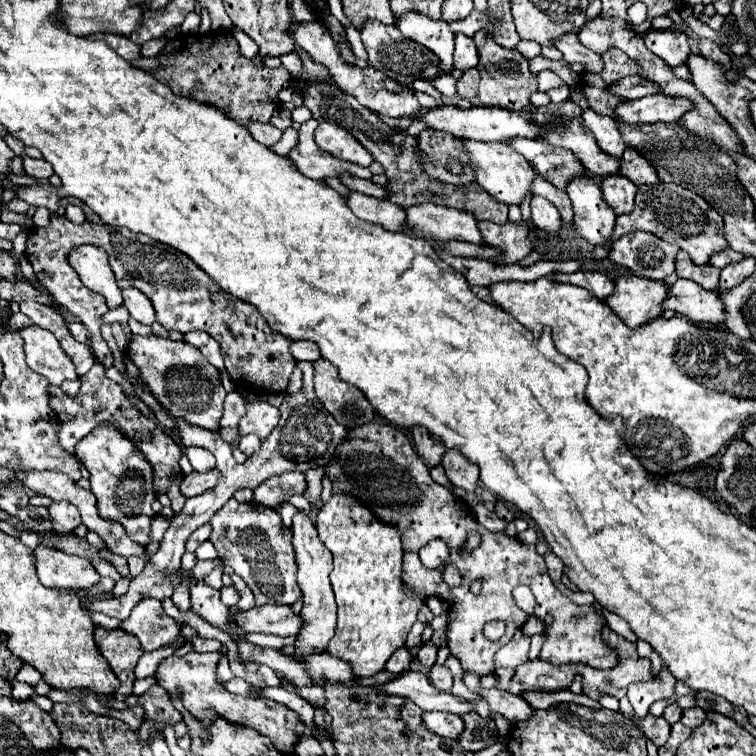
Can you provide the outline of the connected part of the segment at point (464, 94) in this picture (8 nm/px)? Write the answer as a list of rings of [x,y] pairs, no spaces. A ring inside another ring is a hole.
[[[477,68],[465,70],[463,78],[457,80],[457,94],[461,98],[471,100],[471,98],[477,96],[477,86],[479,86],[479,72],[477,72]]]

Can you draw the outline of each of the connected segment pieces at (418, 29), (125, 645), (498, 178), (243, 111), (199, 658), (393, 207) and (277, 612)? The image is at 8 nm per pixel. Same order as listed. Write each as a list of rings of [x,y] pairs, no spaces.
[[[399,16],[397,28],[403,36],[423,44],[439,58],[439,70],[449,74],[453,66],[453,40],[455,34],[449,30],[449,24],[443,20],[427,20],[427,16]]]
[[[97,628],[95,630],[95,642],[105,660],[109,662],[115,676],[121,680],[119,692],[115,692],[117,700],[127,700],[133,694],[133,682],[135,682],[135,666],[141,658],[143,650],[135,636],[119,630],[109,628]]]
[[[465,140],[463,142],[465,150],[471,156],[471,164],[475,168],[477,174],[477,182],[491,194],[495,196],[499,202],[511,206],[511,204],[521,204],[523,198],[527,194],[531,194],[531,184],[535,180],[535,170],[533,166],[519,156],[517,152],[513,152],[513,148],[509,144],[483,144],[483,142],[473,142],[473,140]]]
[[[229,32],[211,36],[195,36],[187,34],[185,38],[169,40],[163,50],[157,54],[159,68],[153,76],[167,84],[177,96],[195,98],[203,104],[211,104],[221,108],[227,116],[237,120],[239,124],[247,124],[249,120],[269,122],[271,114],[279,106],[277,92],[289,86],[291,74],[281,66],[277,70],[257,68],[253,60],[243,58],[239,52],[237,40]]]
[[[189,652],[185,656],[171,656],[167,658],[159,670],[155,672],[155,678],[159,680],[159,686],[163,686],[169,696],[177,696],[177,688],[181,688],[181,700],[183,700],[183,706],[199,718],[201,722],[201,740],[203,744],[209,742],[211,738],[211,732],[209,732],[209,726],[217,720],[217,718],[223,718],[223,720],[229,720],[231,724],[239,724],[239,726],[247,726],[247,728],[253,728],[257,730],[259,734],[267,734],[267,738],[271,738],[273,744],[279,744],[279,752],[285,752],[285,754],[295,754],[295,744],[303,738],[303,736],[315,736],[315,730],[307,728],[299,714],[289,710],[287,706],[283,704],[277,704],[275,700],[269,700],[269,698],[249,698],[249,696],[237,696],[237,694],[231,694],[227,692],[219,682],[217,682],[217,662],[219,662],[221,654],[219,652],[211,652],[211,654],[197,654],[197,652]]]
[[[349,192],[345,196],[345,202],[357,218],[365,222],[381,224],[385,230],[391,230],[391,232],[405,232],[403,230],[405,210],[399,208],[397,204],[387,204],[387,200],[371,198],[359,192]]]
[[[279,604],[253,606],[251,610],[245,612],[235,610],[231,620],[243,632],[263,632],[275,636],[297,636],[303,624],[301,616],[293,614],[289,606],[279,606]]]

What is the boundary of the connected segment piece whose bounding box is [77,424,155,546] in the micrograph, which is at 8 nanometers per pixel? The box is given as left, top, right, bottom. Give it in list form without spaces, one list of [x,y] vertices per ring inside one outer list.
[[[103,424],[95,428],[87,440],[77,444],[77,458],[91,474],[89,482],[91,492],[97,498],[99,516],[111,522],[119,522],[133,542],[141,546],[149,544],[151,522],[155,516],[151,510],[155,500],[155,496],[151,496],[151,466],[147,466],[147,460],[143,460],[143,456],[131,448],[131,440],[119,436],[119,430],[113,424]]]

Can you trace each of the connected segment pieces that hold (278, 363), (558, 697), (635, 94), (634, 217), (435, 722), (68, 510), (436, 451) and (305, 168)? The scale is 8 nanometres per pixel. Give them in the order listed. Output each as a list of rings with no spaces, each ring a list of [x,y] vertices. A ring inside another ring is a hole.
[[[51,214],[47,228],[35,228],[35,242],[27,242],[27,258],[33,264],[35,276],[45,286],[45,290],[55,298],[57,304],[65,306],[71,314],[75,314],[85,328],[89,330],[91,352],[99,364],[111,368],[113,356],[107,348],[107,342],[101,338],[101,316],[109,310],[103,296],[97,296],[93,290],[85,288],[73,268],[65,268],[67,252],[79,244],[93,244],[103,248],[109,254],[109,264],[117,276],[119,288],[137,288],[153,302],[157,322],[167,330],[179,330],[181,334],[189,330],[205,330],[209,332],[221,346],[221,354],[225,360],[225,368],[233,378],[235,388],[243,392],[255,394],[283,394],[289,382],[289,376],[297,364],[291,356],[291,338],[279,336],[273,332],[269,324],[255,312],[255,306],[243,304],[233,296],[227,296],[201,268],[197,268],[187,256],[175,252],[173,248],[159,244],[143,234],[133,234],[129,228],[111,228],[107,224],[73,224],[65,216]],[[165,254],[173,254],[177,262],[185,266],[193,284],[167,284],[165,286]]]
[[[568,689],[559,692],[551,692],[551,694],[549,692],[526,691],[523,692],[521,696],[523,696],[523,698],[525,698],[536,710],[547,710],[550,706],[570,702],[581,704],[589,708],[601,708],[598,701],[591,700],[591,698],[584,693],[576,695]]]
[[[627,76],[619,84],[615,84],[615,88],[611,88],[611,92],[623,96],[625,100],[635,100],[635,98],[659,94],[659,86],[653,80],[643,78],[643,76]]]
[[[659,182],[655,186],[639,186],[635,194],[635,208],[627,216],[617,216],[611,240],[619,240],[623,234],[643,230],[653,236],[677,244],[685,250],[695,264],[707,264],[709,256],[727,248],[727,240],[723,238],[723,220],[721,216],[697,194],[681,188],[679,184]]]
[[[423,712],[423,722],[437,736],[445,736],[445,738],[453,738],[453,740],[457,740],[465,730],[461,716],[447,714],[447,712]]]
[[[51,504],[49,506],[53,532],[57,534],[71,534],[79,524],[79,510],[73,504]]]
[[[413,426],[411,436],[413,436],[413,442],[415,442],[415,450],[421,454],[421,458],[425,460],[427,466],[435,466],[435,464],[441,462],[445,446],[439,442],[439,438],[431,436],[429,430],[421,428],[421,426]]]
[[[309,120],[309,122],[301,124],[299,144],[287,154],[291,164],[295,164],[295,168],[303,176],[307,176],[311,180],[323,180],[327,176],[339,176],[343,172],[355,174],[359,178],[371,178],[373,176],[369,168],[335,160],[333,156],[327,156],[323,150],[319,150],[315,140],[313,140],[313,130],[317,128],[317,124],[319,124],[317,120]]]

